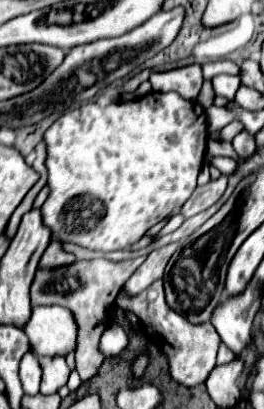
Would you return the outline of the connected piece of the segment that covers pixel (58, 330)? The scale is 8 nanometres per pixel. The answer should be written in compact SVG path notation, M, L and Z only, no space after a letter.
M33 306L25 332L31 348L41 356L65 356L77 346L77 324L61 306Z

